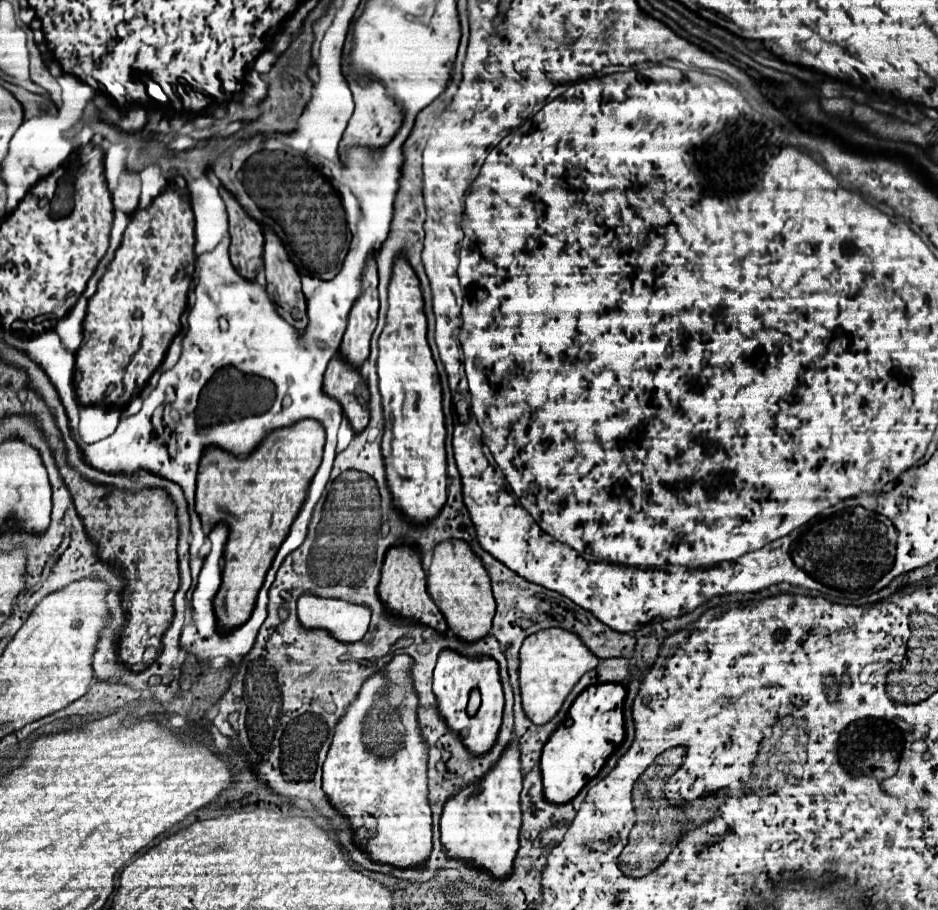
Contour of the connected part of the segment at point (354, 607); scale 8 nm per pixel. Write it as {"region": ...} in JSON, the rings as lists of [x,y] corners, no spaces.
{"region":[[[302,594],[298,598],[298,620],[306,628],[326,628],[342,642],[356,642],[368,630],[370,608],[348,600]]]}

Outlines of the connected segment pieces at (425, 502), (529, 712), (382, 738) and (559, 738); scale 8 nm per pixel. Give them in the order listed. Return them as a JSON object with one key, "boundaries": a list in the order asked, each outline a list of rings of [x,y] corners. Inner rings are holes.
{"boundaries":[[[[400,254],[394,260],[392,280],[388,286],[386,326],[378,340],[378,378],[386,420],[382,456],[394,504],[414,522],[432,520],[446,502],[446,426],[442,412],[442,388],[426,332],[428,322],[420,280],[408,260]]],[[[546,628],[530,634],[520,648],[520,694],[526,716],[534,724],[550,722],[562,708],[574,684],[598,666],[598,656],[586,648],[572,632],[564,628]]],[[[406,654],[394,656],[386,668],[368,676],[350,708],[346,708],[342,720],[336,724],[332,746],[324,762],[322,788],[328,794],[334,808],[350,818],[356,832],[356,844],[370,854],[376,862],[388,862],[394,866],[420,866],[432,850],[432,812],[428,802],[428,768],[426,768],[426,740],[418,730],[418,694],[414,692],[414,680],[410,668],[414,660]],[[362,816],[374,816],[374,826],[364,824]]],[[[594,684],[574,700],[568,712],[572,724],[562,724],[542,750],[540,770],[546,800],[554,804],[570,802],[586,786],[588,780],[598,776],[608,756],[622,746],[626,738],[624,698],[626,688],[622,684]]]]}

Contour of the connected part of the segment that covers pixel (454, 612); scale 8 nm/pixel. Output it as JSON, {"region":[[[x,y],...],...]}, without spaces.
{"region":[[[444,540],[434,548],[432,564],[428,568],[428,592],[456,636],[474,642],[490,632],[496,610],[490,576],[464,540]]]}

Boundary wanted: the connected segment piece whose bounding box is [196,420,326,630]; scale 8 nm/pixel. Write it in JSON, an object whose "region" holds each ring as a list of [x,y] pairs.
{"region":[[[298,420],[298,424],[292,424],[292,428],[278,428],[268,432],[266,438],[260,442],[258,450],[250,452],[246,458],[238,458],[232,452],[226,452],[216,446],[206,448],[198,466],[196,510],[202,522],[228,522],[230,526],[230,536],[224,548],[226,564],[222,568],[222,586],[214,598],[214,610],[222,630],[232,630],[234,626],[240,626],[250,618],[264,576],[282,540],[286,538],[286,532],[298,516],[298,510],[306,498],[308,484],[320,466],[324,442],[326,430],[322,430],[322,424],[318,424],[318,420]]]}

